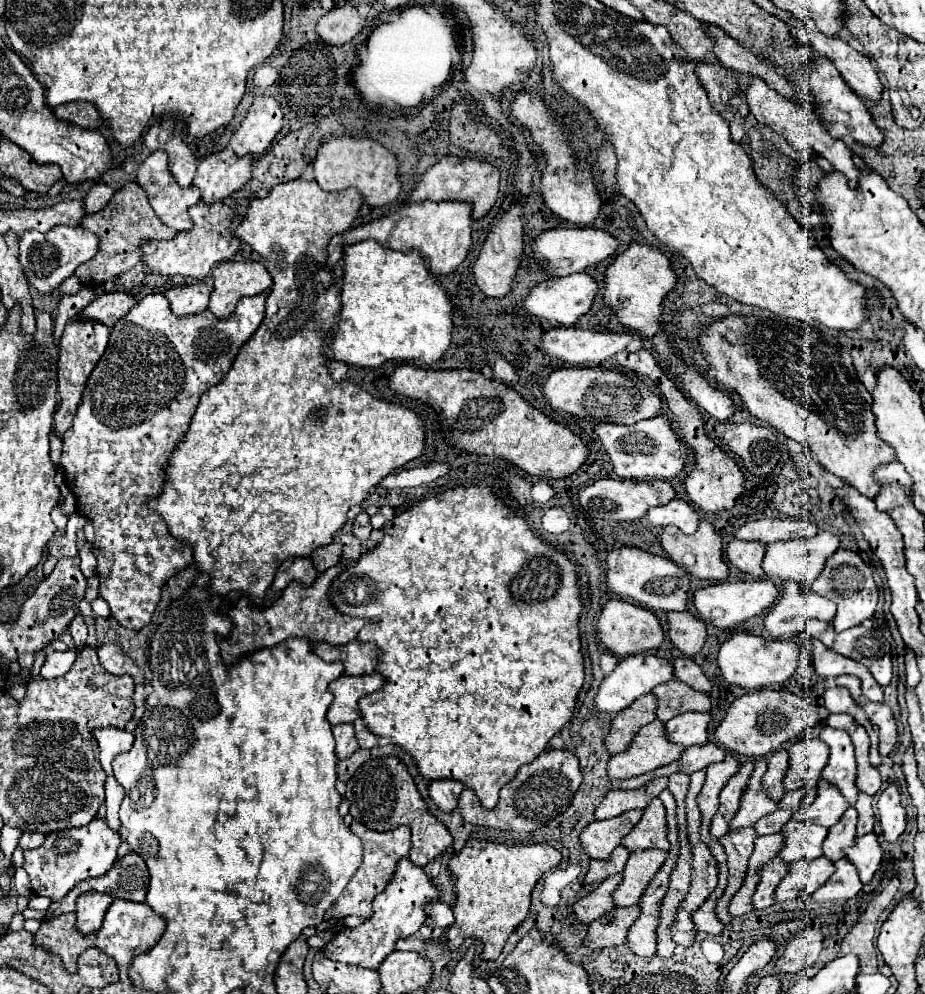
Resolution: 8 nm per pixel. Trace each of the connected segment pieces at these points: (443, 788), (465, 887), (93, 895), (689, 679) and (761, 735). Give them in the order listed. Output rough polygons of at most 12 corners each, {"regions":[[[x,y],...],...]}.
{"regions":[[[451,778],[429,784],[431,800],[445,812],[457,808],[463,784]],[[469,838],[449,948],[465,938],[495,960],[529,914],[537,880],[559,866],[549,844]],[[87,892],[77,900],[77,928],[99,930],[113,898]],[[675,658],[675,678],[701,692],[711,680],[691,658]],[[785,690],[737,698],[717,744],[767,756],[819,724],[819,706]]]}

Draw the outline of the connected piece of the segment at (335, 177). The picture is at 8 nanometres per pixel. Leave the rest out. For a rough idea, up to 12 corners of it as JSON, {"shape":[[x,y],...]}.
{"shape":[[371,138],[319,146],[325,192],[353,186],[369,206],[401,192],[397,156]]}

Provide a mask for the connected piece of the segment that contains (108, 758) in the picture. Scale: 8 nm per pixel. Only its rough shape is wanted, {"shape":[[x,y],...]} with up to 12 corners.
{"shape":[[121,728],[95,730],[101,766],[111,774],[111,762],[129,750],[133,734]]}

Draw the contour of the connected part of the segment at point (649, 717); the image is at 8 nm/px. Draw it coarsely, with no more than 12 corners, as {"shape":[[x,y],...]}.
{"shape":[[645,694],[613,718],[609,754],[631,746],[655,720],[657,698]]}

